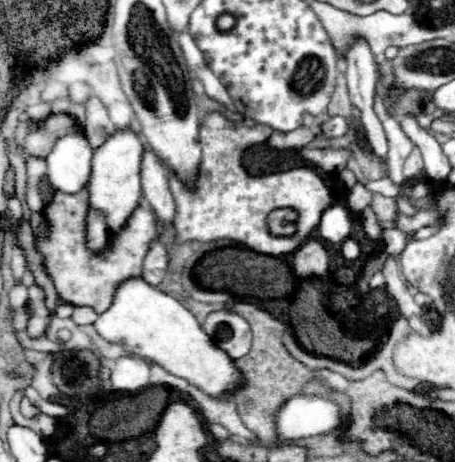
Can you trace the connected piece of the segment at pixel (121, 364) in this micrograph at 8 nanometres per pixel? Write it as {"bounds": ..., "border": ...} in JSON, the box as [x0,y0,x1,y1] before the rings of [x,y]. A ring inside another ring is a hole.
{"bounds":[111,356,149,392],"border":[[[123,356],[113,364],[111,382],[117,390],[137,392],[149,386],[149,362],[139,356]]]}

